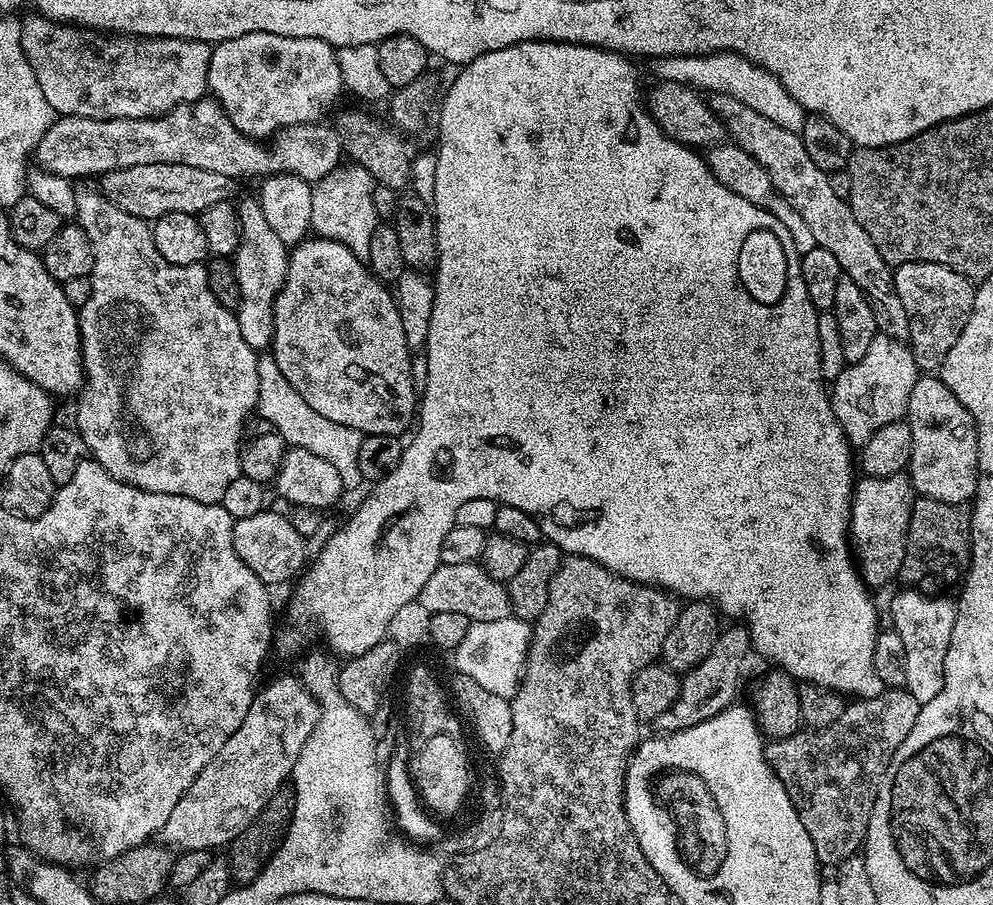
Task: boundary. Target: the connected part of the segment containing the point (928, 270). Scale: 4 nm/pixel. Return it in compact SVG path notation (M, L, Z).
M938 263L900 264L895 267L893 276L895 278L895 289L898 290L898 296L908 316L908 345L914 354L915 364L922 372L937 371L940 364L945 360L946 354L950 352L950 347L954 346L959 334L969 320L975 296L973 281Z

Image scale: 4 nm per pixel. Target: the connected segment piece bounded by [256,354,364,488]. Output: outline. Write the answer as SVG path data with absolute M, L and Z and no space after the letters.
M260 354L256 358L258 370L258 402L256 412L259 419L270 422L278 434L282 434L285 445L310 450L310 454L318 454L318 458L326 458L334 470L338 470L338 478L342 478L345 488L358 486L362 481L358 470L358 450L362 447L364 436L358 430L350 430L350 426L341 426L338 422L330 422L330 418L322 418L318 410L306 403L306 398L286 382L282 370L278 370L278 362L271 354Z

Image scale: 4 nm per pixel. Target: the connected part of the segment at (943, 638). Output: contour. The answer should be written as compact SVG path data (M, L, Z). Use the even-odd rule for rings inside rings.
M904 590L892 600L891 627L906 645L906 682L904 687L922 705L938 695L944 685L946 650L950 650L950 633L954 631L956 600L944 596L927 596L920 590Z

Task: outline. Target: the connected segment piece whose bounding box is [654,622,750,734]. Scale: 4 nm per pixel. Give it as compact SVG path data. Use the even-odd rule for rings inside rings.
M736 622L733 628L725 627L714 642L710 654L698 662L690 671L683 673L678 690L678 698L668 710L658 714L654 722L657 733L667 734L681 732L690 726L698 726L698 722L706 722L706 718L714 718L722 710L726 710L737 699L736 683L740 680L740 667L744 659L750 656L750 641L748 629L743 623Z

